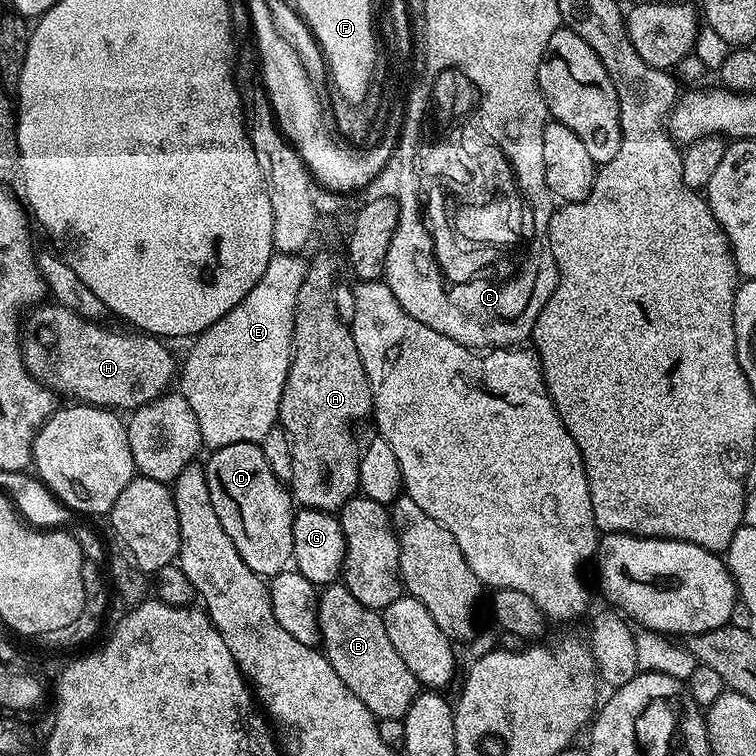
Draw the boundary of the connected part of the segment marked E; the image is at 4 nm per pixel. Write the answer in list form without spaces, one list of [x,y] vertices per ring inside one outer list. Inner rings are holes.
[[[275,253],[267,264],[266,274],[262,274],[262,278],[258,278],[258,286],[254,286],[254,290],[250,290],[250,294],[246,294],[246,298],[242,298],[242,302],[238,302],[238,306],[234,306],[234,310],[230,310],[230,314],[218,318],[218,322],[214,322],[214,326],[210,326],[204,332],[201,332],[199,336],[189,343],[192,345],[189,346],[184,360],[182,356],[182,367],[178,372],[178,392],[179,395],[186,398],[186,402],[190,402],[190,410],[194,410],[194,418],[198,418],[198,430],[202,434],[204,444],[207,447],[210,446],[209,449],[215,450],[222,446],[234,446],[234,442],[255,444],[264,440],[266,434],[270,434],[270,430],[277,427],[280,419],[282,390],[286,386],[286,378],[292,361],[294,310],[296,309],[299,287],[302,286],[302,280],[306,272],[307,263],[303,257],[296,254]]]

